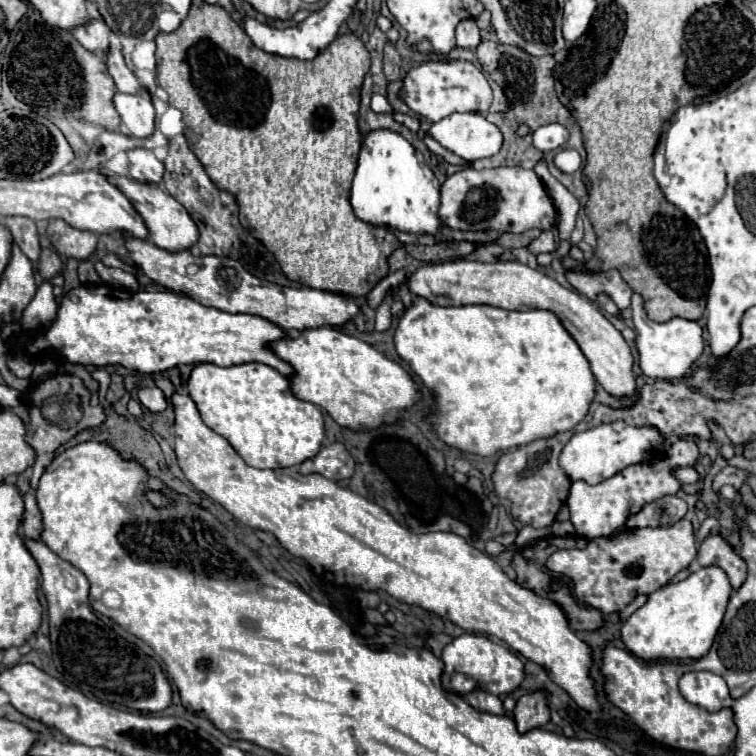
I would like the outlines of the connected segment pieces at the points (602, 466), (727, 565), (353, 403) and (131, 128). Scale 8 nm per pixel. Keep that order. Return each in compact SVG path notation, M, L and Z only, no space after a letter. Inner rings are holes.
M613 421L613 423L599 425L595 429L575 433L569 439L569 443L563 447L559 463L571 481L583 479L595 485L613 477L615 473L623 471L629 465L637 465L651 459L653 453L659 455L663 443L665 439L655 427L633 427L633 425L627 425L625 421Z
M711 535L711 537L707 537L701 543L701 547L699 547L699 561L697 563L701 567L709 567L709 565L721 567L727 573L733 591L737 591L743 585L745 575L747 575L745 561L719 535Z
M329 325L303 329L297 337L283 337L269 343L269 349L293 367L291 391L295 397L325 409L341 427L363 429L393 423L399 413L419 399L411 375L365 341L345 335Z
M115 91L113 105L121 115L120 130L132 137L149 137L153 133L153 105L147 95L127 95Z

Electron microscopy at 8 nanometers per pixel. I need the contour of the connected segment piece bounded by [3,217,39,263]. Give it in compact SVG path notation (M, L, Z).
M5 217L3 219L5 227L11 231L15 243L21 247L21 251L37 263L39 259L39 237L37 237L37 227L35 221L29 217Z

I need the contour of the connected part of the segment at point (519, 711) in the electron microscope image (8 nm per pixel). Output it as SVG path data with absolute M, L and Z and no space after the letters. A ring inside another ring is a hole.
M543 691L533 693L533 695L523 695L513 709L513 719L515 719L519 733L527 733L529 729L547 725L549 723L549 707L545 703Z

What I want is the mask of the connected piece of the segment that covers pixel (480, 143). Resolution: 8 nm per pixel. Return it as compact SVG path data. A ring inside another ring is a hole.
M453 113L433 123L427 133L445 149L467 161L491 157L503 143L501 131L479 113Z

